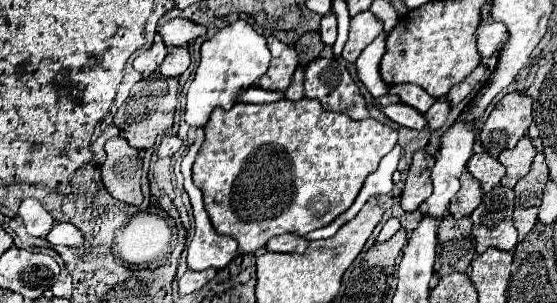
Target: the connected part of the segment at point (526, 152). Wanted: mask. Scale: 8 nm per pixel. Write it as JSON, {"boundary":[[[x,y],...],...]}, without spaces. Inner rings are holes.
{"boundary":[[[522,137],[514,149],[502,151],[498,157],[498,161],[506,167],[506,175],[502,179],[502,185],[514,187],[520,177],[528,175],[528,169],[530,169],[534,155],[536,155],[536,149],[528,137]]]}

